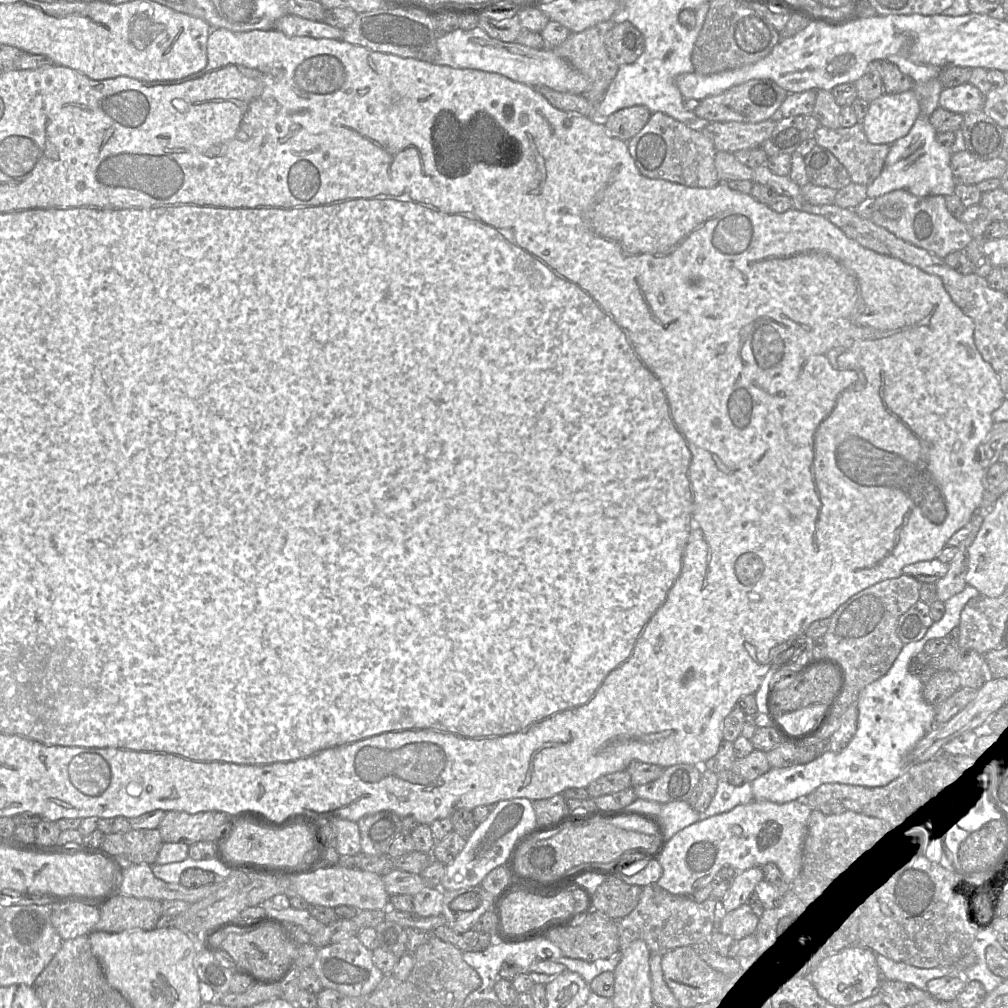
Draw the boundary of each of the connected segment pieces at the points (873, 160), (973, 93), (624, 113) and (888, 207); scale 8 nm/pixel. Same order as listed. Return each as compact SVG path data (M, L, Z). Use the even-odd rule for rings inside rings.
M862 122L836 129L819 126L814 132L817 145L828 149L848 171L851 182L868 186L881 173L890 150L889 144L872 144L868 141Z
M969 82L959 86L943 88L939 97L939 106L960 114L982 109L984 95Z
M636 105L618 110L602 121L611 136L627 143L643 129L651 115L646 106Z
M905 189L888 192L875 198L870 220L896 237L940 258L966 248L973 239L965 224L949 212L943 195L916 196Z

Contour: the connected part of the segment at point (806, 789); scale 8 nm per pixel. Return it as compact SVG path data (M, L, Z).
M971 585L945 601L943 617L934 622L919 641L904 644L890 670L861 689L856 702L858 709L857 730L840 752L828 748L817 758L804 764L782 768L771 767L752 782L745 781L734 786L726 781L718 781L718 786L709 806L699 819L727 812L734 807L753 800L786 803L804 798L824 783L841 783L865 787L885 786L900 777L909 767L908 756L915 745L935 725L935 706L927 703L923 697L924 683L919 676L909 671L909 662L923 651L927 641L945 637L960 624L961 611L966 603L979 594Z

